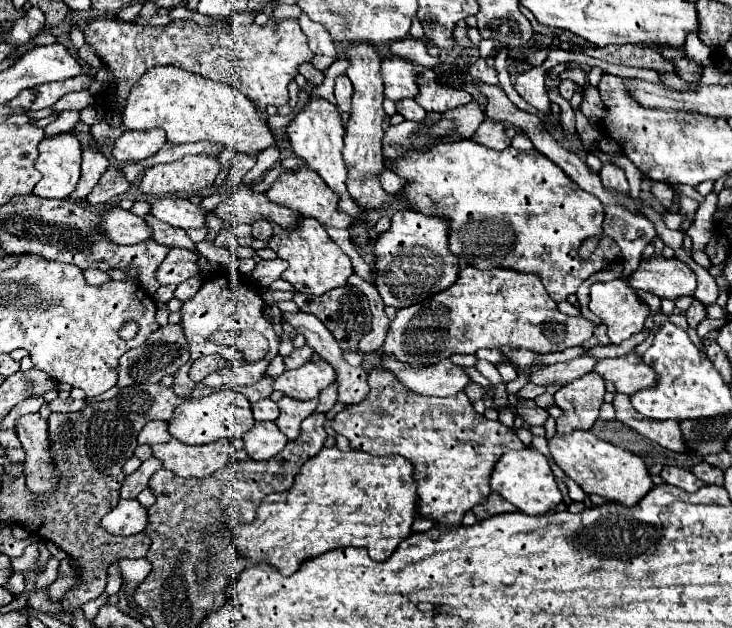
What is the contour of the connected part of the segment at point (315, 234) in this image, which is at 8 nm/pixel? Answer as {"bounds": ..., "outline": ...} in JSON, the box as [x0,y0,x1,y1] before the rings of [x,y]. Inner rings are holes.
{"bounds":[268,217,354,295],"outline":[[[302,217],[296,227],[280,227],[272,221],[270,225],[274,233],[268,239],[268,247],[274,249],[280,259],[288,261],[290,267],[284,271],[282,279],[290,281],[296,287],[296,291],[322,295],[334,287],[344,285],[346,279],[354,273],[350,257],[328,237],[326,229],[314,217]]]}

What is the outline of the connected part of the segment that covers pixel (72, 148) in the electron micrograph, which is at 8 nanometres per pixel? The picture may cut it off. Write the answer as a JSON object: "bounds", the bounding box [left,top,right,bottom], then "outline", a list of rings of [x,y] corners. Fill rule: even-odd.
{"bounds":[34,133,82,199],"outline":[[[74,133],[44,137],[34,165],[42,173],[42,179],[34,187],[34,195],[54,199],[68,197],[80,179],[80,155],[82,145]]]}

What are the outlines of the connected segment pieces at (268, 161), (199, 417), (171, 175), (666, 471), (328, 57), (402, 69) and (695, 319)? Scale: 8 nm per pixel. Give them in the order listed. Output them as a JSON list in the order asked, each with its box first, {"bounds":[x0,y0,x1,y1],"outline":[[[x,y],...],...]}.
[{"bounds":[244,143,280,183],"outline":[[[276,143],[270,145],[268,149],[260,151],[256,165],[252,167],[252,171],[248,171],[248,173],[244,175],[244,183],[254,183],[254,181],[258,181],[258,177],[260,177],[262,173],[266,173],[268,169],[276,167],[278,157],[280,157],[280,151],[278,151],[278,145],[276,145]]]},{"bounds":[168,389,254,445],"outline":[[[222,389],[208,397],[200,399],[188,399],[186,403],[180,403],[174,409],[172,419],[168,421],[168,431],[174,439],[186,443],[186,445],[204,445],[218,439],[232,439],[242,437],[246,431],[254,427],[254,417],[250,409],[250,401],[234,389]]]},{"bounds":[140,155,220,195],"outline":[[[184,155],[174,163],[154,165],[144,171],[140,191],[146,195],[192,195],[214,183],[220,159],[214,155]]]},{"bounds":[660,467,704,493],"outline":[[[664,467],[660,477],[666,483],[670,483],[674,487],[680,487],[680,489],[684,489],[688,493],[694,493],[696,489],[700,489],[704,485],[692,471],[686,471],[686,469],[680,469],[680,467]]]},{"bounds":[298,13,336,71],"outline":[[[306,13],[300,15],[298,23],[300,23],[302,33],[308,37],[310,49],[314,51],[314,63],[312,65],[316,69],[324,71],[326,67],[330,67],[334,63],[334,55],[336,55],[336,47],[330,39],[330,33],[320,23],[314,23]]]},{"bounds":[382,55,420,101],"outline":[[[392,55],[382,61],[382,81],[384,81],[384,95],[390,101],[400,99],[416,99],[418,83],[414,79],[414,71],[420,71],[412,63]]]},{"bounds":[684,301,706,329],"outline":[[[694,301],[692,307],[690,307],[684,315],[686,315],[686,319],[688,319],[688,325],[690,325],[692,329],[696,329],[698,323],[706,317],[706,309],[704,309],[704,305],[700,305],[700,301]]]}]

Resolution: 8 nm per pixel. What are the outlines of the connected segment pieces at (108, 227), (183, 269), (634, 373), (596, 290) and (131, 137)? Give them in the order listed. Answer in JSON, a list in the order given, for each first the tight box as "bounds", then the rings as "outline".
[{"bounds":[102,207,152,245],"outline":[[[114,207],[104,215],[102,231],[106,231],[110,239],[122,245],[142,243],[152,237],[152,227],[146,223],[144,217],[138,217],[132,211],[124,211],[120,207]]]},{"bounds":[156,249,200,285],"outline":[[[170,249],[166,259],[162,261],[162,265],[156,271],[156,281],[160,285],[178,285],[184,279],[196,277],[200,275],[194,253],[186,251],[186,249]]]},{"bounds":[592,353,656,395],"outline":[[[634,353],[616,359],[600,359],[592,371],[598,373],[604,381],[614,383],[616,391],[622,391],[626,395],[654,385],[656,379],[656,373],[642,361],[642,357],[636,357]]]},{"bounds":[588,279,648,343],"outline":[[[622,279],[594,283],[588,307],[608,327],[612,343],[622,343],[638,333],[648,317],[648,307],[640,303],[638,295]]]},{"bounds":[114,129,166,163],"outline":[[[162,129],[150,131],[124,131],[114,143],[114,159],[122,163],[140,161],[152,157],[166,143],[166,135]]]}]

